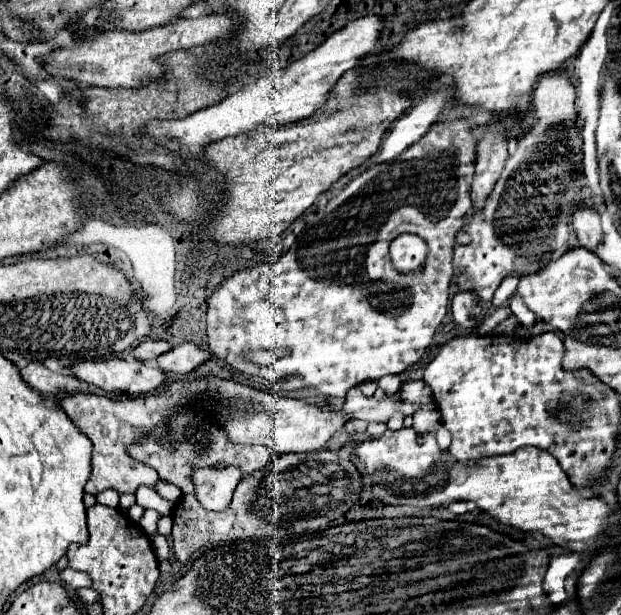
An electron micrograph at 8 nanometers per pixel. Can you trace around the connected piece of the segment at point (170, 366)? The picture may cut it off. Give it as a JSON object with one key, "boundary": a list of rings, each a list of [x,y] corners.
{"boundary":[[[182,343],[178,347],[172,347],[168,353],[158,357],[158,367],[166,373],[174,375],[186,375],[204,361],[210,359],[210,353],[196,347],[194,343]]]}

